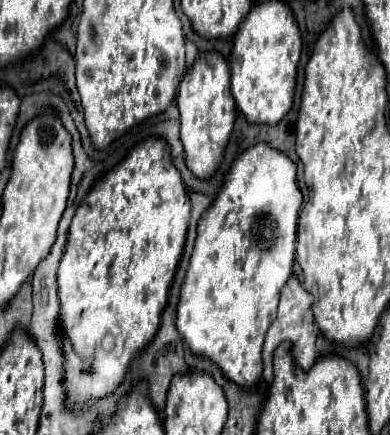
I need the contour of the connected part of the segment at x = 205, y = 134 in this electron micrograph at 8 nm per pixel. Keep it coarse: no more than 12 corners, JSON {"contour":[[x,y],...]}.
{"contour":[[204,53],[176,103],[184,161],[216,173],[236,119],[228,61]]}

